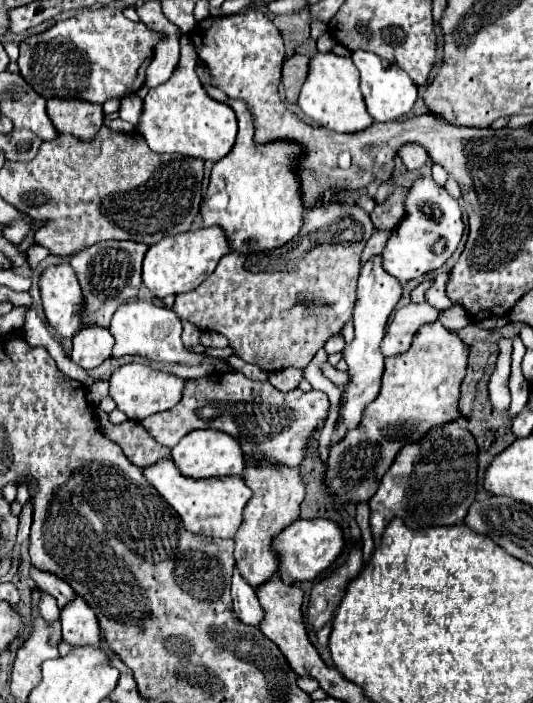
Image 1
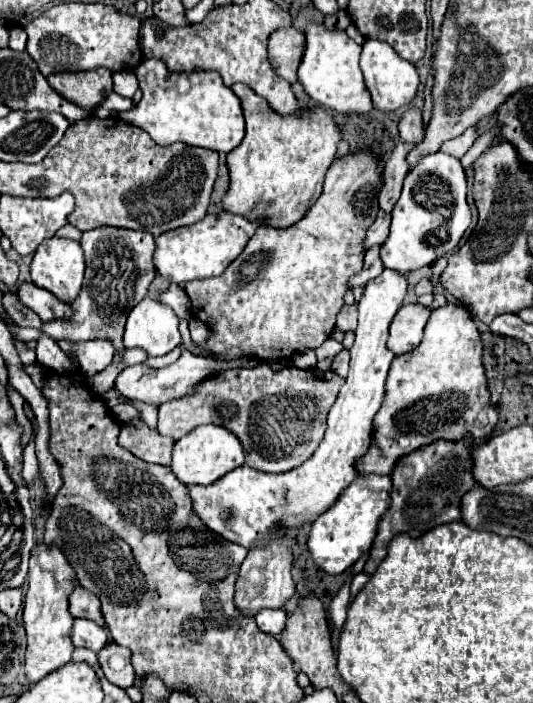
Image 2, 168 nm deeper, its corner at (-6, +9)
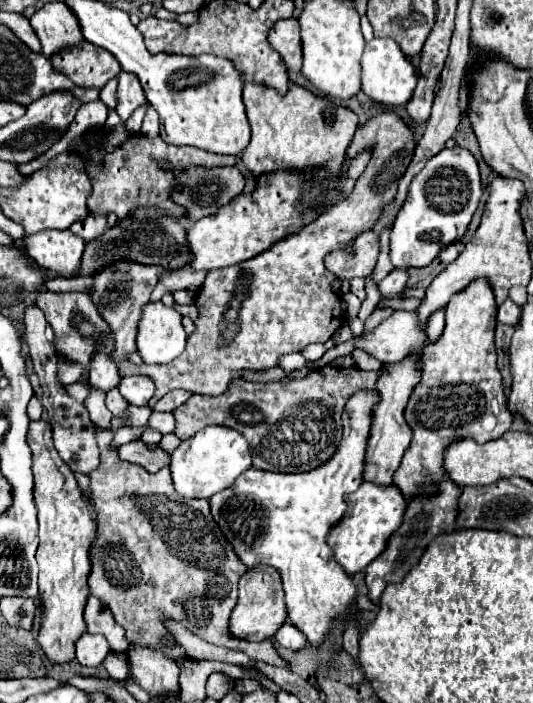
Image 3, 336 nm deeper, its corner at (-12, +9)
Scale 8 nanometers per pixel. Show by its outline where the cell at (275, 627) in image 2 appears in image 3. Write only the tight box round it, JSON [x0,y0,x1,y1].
[274,622,306,650]

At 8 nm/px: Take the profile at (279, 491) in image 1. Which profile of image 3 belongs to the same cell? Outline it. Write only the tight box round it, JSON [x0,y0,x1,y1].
[230,564,288,642]

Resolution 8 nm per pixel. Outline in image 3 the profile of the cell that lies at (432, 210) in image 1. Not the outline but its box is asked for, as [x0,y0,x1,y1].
[390,148,482,270]

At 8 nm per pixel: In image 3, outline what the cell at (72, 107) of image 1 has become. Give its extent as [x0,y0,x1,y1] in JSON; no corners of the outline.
[52,42,122,90]

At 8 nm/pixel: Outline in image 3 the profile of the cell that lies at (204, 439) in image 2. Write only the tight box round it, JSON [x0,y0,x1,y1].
[172,426,250,498]

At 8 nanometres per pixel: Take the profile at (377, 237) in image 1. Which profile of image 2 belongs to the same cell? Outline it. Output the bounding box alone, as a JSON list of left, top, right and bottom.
[348,246,384,289]

